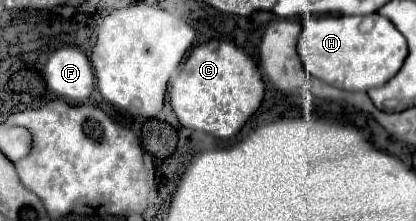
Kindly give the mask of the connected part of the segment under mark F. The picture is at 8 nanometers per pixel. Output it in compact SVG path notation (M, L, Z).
M61 46L49 54L41 70L49 96L59 96L69 104L83 104L89 100L95 76L89 58L77 46Z

